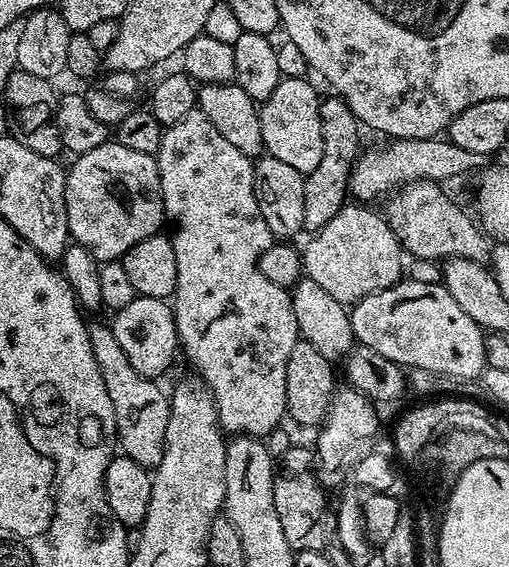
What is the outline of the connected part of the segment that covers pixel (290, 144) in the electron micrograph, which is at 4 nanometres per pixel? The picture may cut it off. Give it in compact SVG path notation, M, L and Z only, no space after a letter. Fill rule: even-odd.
M283 77L282 82L268 95L266 101L261 102L258 118L260 119L260 131L262 132L262 144L269 156L280 159L296 167L303 175L316 171L320 164L320 155L324 155L324 135L320 135L320 111L318 102L320 93L314 90L314 85L306 77Z

